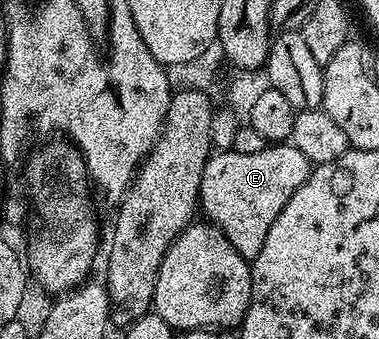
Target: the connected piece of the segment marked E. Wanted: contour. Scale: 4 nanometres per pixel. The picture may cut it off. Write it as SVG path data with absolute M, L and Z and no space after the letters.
M275 142L257 150L257 154L237 154L219 150L205 162L199 187L199 208L233 242L233 250L249 262L261 254L269 226L277 222L277 214L289 198L307 181L309 165L305 154L290 142Z

